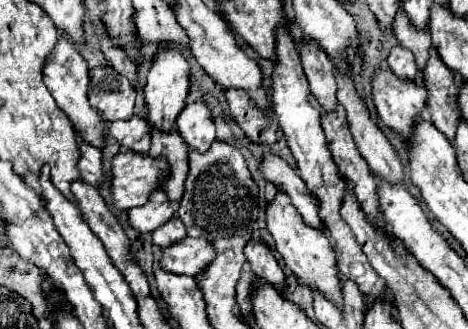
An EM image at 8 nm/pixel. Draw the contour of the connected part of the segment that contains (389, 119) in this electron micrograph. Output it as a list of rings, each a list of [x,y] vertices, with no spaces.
[[[379,71],[373,81],[373,101],[381,121],[409,141],[415,119],[427,107],[427,89],[413,81],[401,81],[391,71]]]

